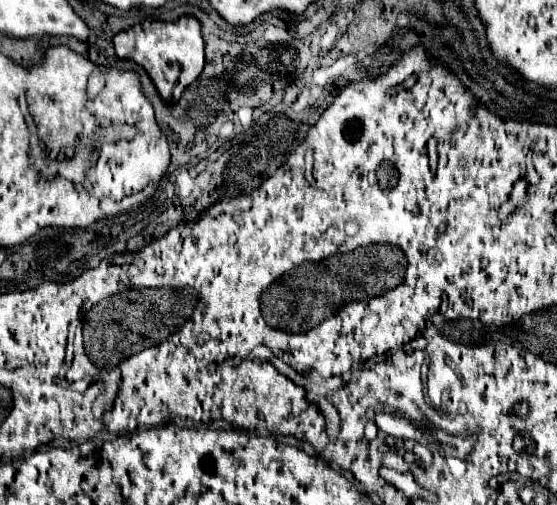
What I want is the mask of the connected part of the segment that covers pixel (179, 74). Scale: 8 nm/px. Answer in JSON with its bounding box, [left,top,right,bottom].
[113,17,205,105]

